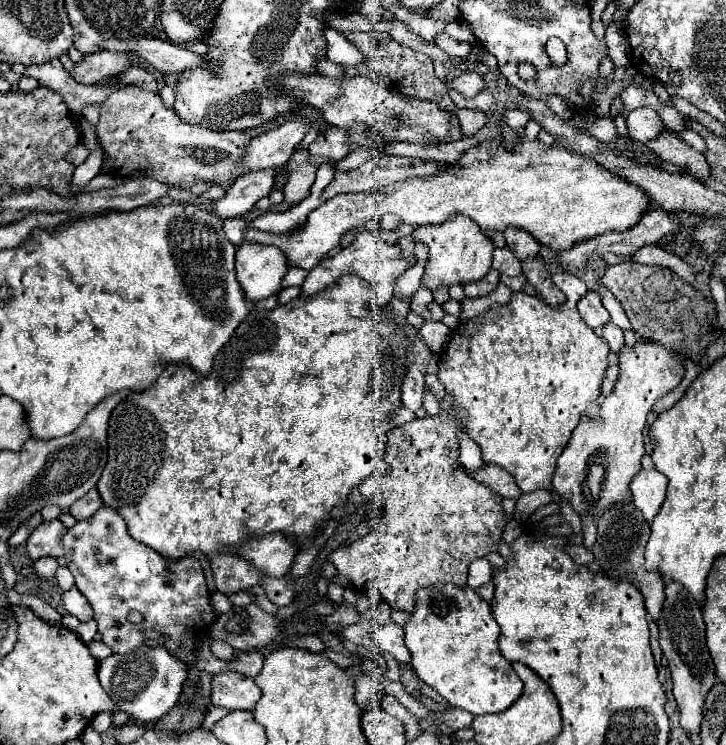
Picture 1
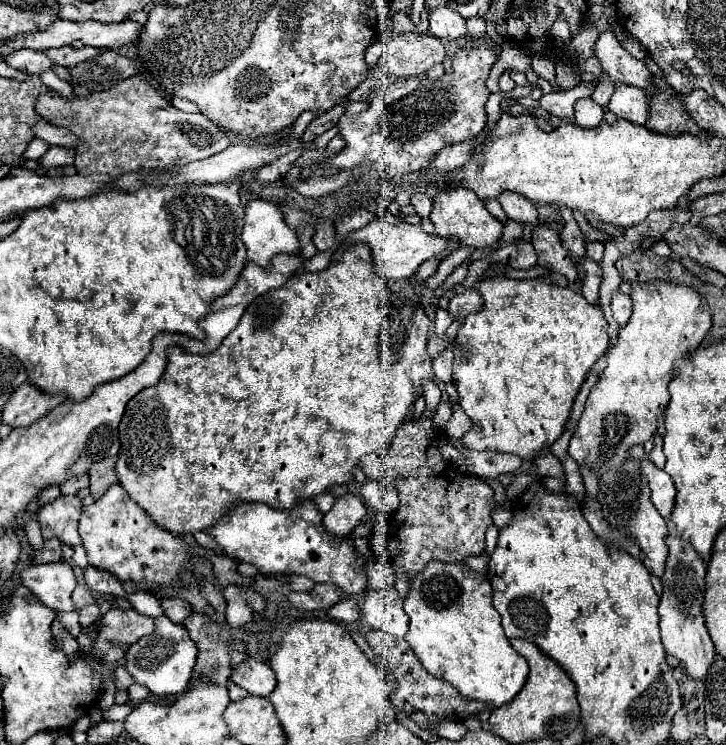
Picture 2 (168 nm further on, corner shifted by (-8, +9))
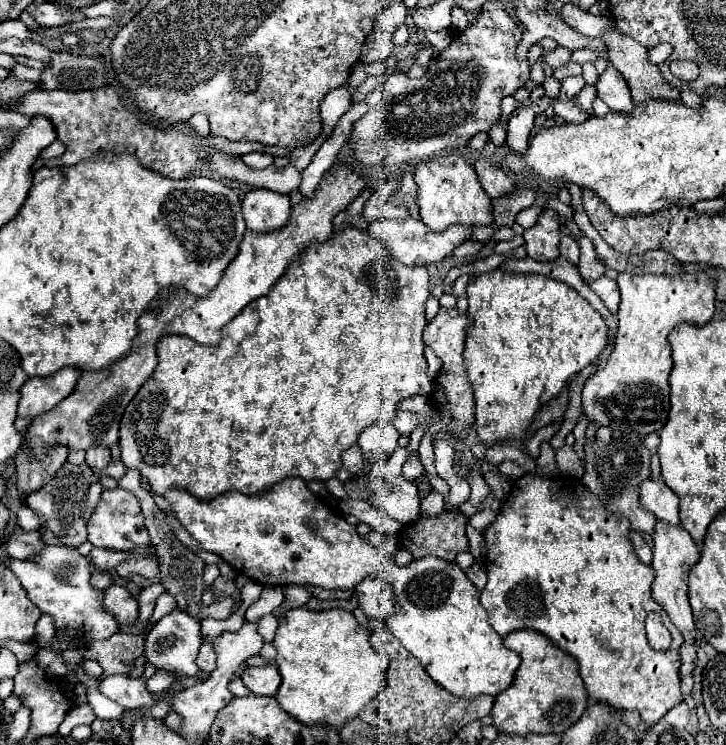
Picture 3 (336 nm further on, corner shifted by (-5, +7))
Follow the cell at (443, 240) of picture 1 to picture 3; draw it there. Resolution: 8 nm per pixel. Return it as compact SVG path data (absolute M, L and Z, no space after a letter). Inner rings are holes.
M450 153L418 163L414 181L418 185L420 217L432 231L444 231L450 225L492 225L492 199L482 191L474 167L462 155Z

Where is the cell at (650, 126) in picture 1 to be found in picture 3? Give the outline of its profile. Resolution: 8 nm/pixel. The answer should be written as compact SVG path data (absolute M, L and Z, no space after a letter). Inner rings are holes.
M608 65L608 69L604 73L600 73L598 83L598 97L612 109L612 111L622 111L628 113L632 111L632 97L630 97L630 89L624 81L624 77L612 67Z

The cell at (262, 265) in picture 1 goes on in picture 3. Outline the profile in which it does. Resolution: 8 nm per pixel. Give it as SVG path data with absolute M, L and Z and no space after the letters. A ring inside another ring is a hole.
M250 191L246 193L244 201L242 201L242 213L246 219L246 225L250 231L258 231L258 233L266 233L266 231L274 231L274 229L282 229L288 219L290 219L290 195L278 195L276 191Z

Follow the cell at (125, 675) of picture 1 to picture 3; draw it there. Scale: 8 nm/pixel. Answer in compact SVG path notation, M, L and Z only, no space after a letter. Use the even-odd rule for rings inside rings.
M172 609L170 615L164 615L146 639L146 661L150 661L156 669L170 669L176 675L196 675L199 668L196 665L196 655L200 649L200 621L192 615L186 615L182 609Z

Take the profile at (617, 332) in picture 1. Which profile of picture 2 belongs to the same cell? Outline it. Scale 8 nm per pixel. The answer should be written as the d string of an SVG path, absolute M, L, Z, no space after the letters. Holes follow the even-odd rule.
M617 291L613 295L613 301L611 301L611 311L613 311L613 317L619 323L619 327L625 327L625 323L631 317L631 297Z

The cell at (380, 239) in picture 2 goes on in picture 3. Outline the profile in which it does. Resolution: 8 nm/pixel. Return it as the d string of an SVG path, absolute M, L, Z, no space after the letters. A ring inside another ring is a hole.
M406 217L406 219L378 219L376 223L370 225L370 233L376 237L382 237L386 241L386 247L390 251L390 255L394 259L398 259L400 263L414 267L414 265L430 265L436 261L442 261L444 257L448 257L456 247L460 247L464 241L468 241L472 237L472 229L470 227L448 227L446 231L430 231L420 219L414 217Z

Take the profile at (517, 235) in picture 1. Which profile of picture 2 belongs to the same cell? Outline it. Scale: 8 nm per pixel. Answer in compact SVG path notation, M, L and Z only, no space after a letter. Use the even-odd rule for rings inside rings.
M503 193L499 199L501 207L505 209L507 217L519 223L531 223L531 225L539 225L539 213L535 209L533 203L525 201L525 197L515 195L515 193Z

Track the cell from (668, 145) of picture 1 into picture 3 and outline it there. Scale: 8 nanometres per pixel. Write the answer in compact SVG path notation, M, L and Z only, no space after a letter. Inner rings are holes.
M618 29L606 31L606 35L602 35L602 39L606 39L606 47L610 49L608 61L624 75L624 79L632 91L634 103L642 103L644 99L650 99L650 97L652 99L666 99L666 101L680 101L680 91L666 83L658 65L652 65L648 61L648 49L646 47L642 47L638 41L630 39L628 35L622 35Z

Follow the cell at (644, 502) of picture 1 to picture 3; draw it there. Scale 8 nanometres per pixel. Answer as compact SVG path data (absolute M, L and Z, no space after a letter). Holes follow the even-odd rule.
M646 479L640 485L640 499L642 499L642 507L652 511L658 519L664 519L670 525L678 525L680 517L678 517L678 497L666 487L666 483L654 481L654 479Z

